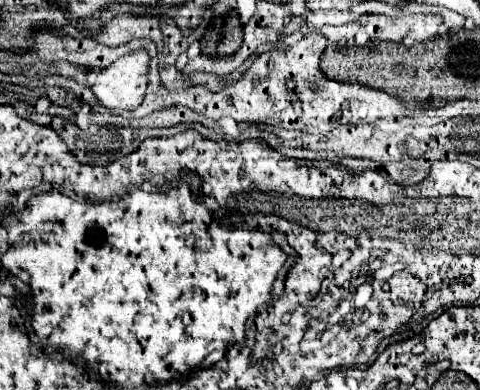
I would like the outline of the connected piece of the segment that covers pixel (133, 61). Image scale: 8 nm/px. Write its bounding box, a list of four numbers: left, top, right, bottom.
[91,49,149,111]

